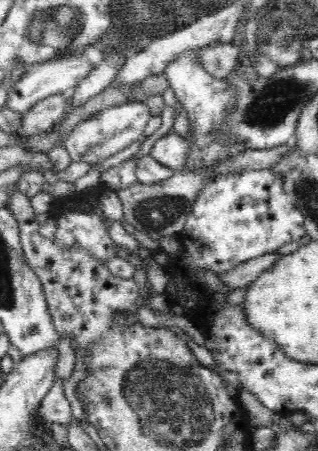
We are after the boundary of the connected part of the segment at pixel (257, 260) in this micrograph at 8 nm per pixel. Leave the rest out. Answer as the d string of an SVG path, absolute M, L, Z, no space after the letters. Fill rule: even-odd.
M275 252L252 258L243 264L239 264L237 268L231 268L231 272L227 272L223 278L219 279L233 289L243 289L249 286L255 278L259 278L263 272L273 268L279 260L279 256L282 256L282 254Z

